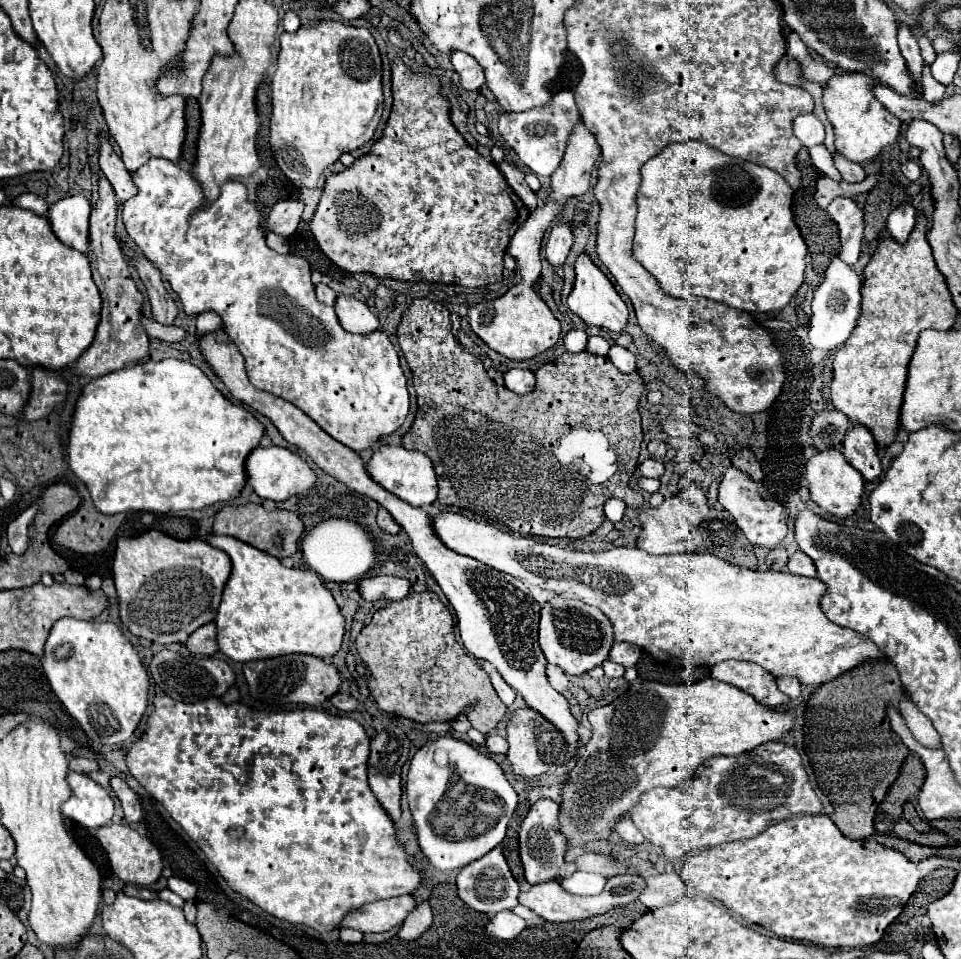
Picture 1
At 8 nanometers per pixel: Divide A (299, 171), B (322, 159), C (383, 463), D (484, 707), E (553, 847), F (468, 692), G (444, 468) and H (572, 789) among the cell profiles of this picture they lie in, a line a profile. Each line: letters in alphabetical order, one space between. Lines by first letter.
A B
C
D F
E
G
H

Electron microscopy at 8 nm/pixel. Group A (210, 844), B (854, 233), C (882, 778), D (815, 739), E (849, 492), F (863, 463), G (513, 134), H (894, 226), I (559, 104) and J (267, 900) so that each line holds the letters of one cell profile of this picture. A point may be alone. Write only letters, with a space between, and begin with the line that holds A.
A J
B
C D
E
F
G I
H

